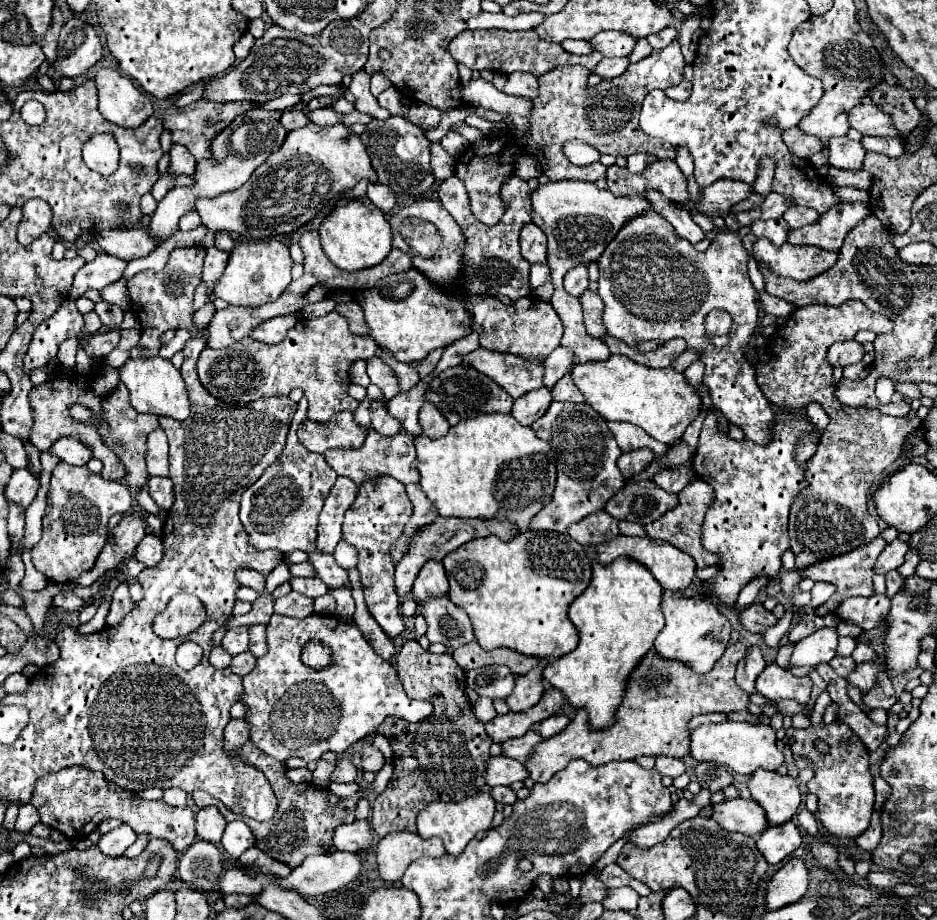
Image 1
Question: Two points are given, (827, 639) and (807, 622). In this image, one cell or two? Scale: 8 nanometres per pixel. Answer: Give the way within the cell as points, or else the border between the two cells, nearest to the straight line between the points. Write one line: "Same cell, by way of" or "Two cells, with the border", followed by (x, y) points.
Two cells, with the border (794, 644), (825, 627), (836, 627)

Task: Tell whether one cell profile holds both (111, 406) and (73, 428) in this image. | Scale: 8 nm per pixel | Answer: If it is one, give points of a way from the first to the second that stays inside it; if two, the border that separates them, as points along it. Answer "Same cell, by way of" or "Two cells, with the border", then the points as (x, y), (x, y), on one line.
Two cells, with the border (97, 423), (102, 419), (101, 397)

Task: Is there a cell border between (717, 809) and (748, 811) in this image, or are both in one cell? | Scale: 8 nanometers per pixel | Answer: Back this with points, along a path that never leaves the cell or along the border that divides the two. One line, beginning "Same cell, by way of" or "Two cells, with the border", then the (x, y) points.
Same cell, by way of (732, 810)

